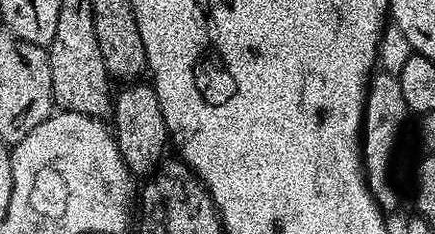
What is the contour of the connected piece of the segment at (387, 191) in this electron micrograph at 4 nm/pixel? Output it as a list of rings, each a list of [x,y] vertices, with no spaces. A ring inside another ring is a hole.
[[[392,73],[373,74],[368,84],[368,98],[364,100],[362,162],[368,190],[372,192],[380,208],[388,213],[396,207],[396,191],[392,188],[391,177],[388,176],[388,166],[392,163],[392,150],[396,147],[396,138],[399,137],[407,119],[410,119],[410,112],[406,105],[406,97],[402,97],[399,78]]]

